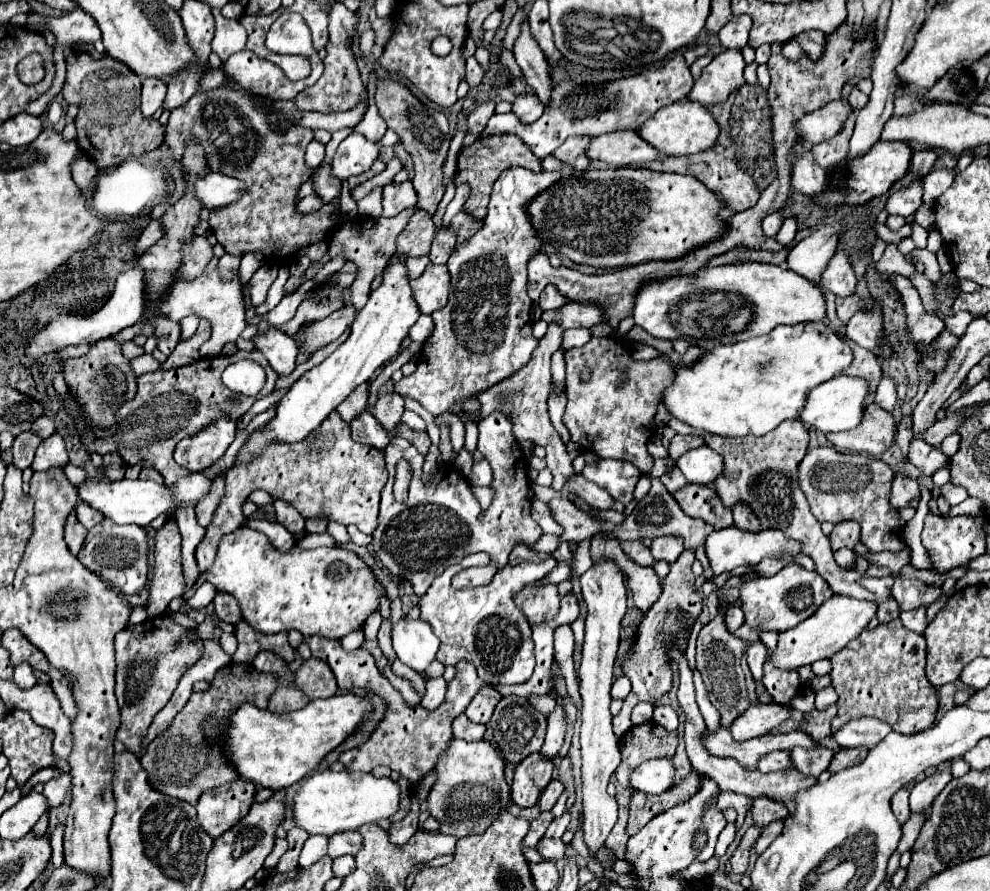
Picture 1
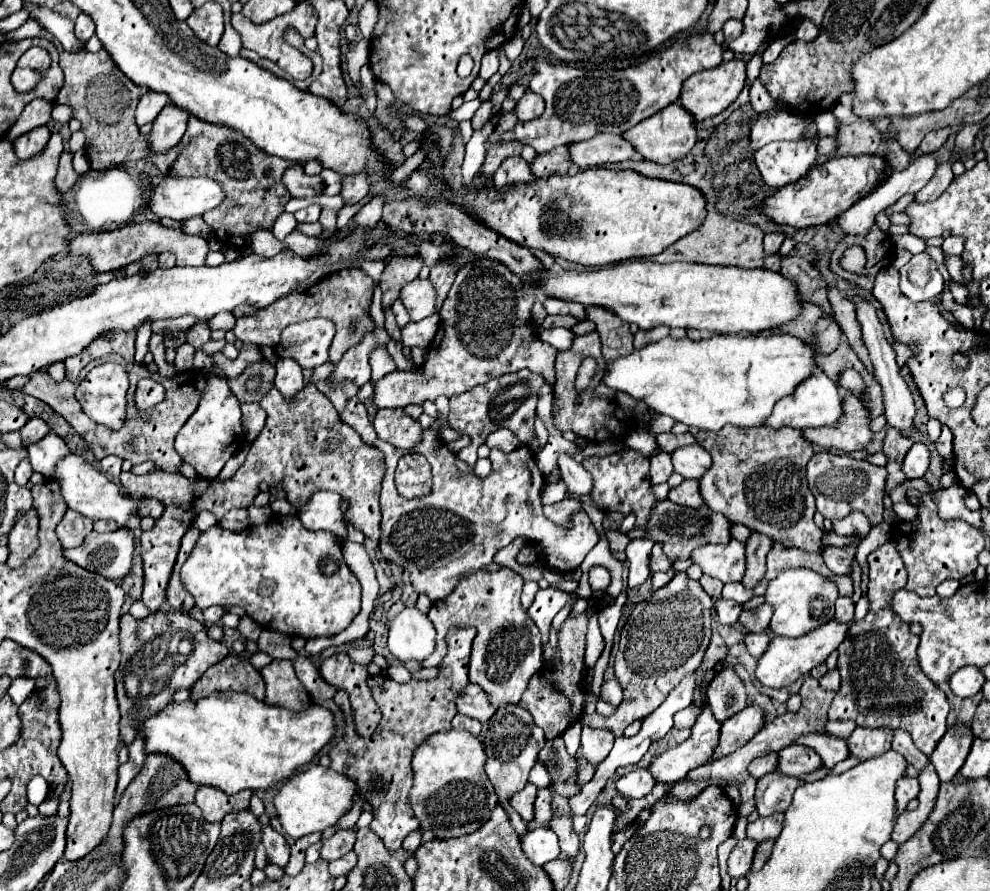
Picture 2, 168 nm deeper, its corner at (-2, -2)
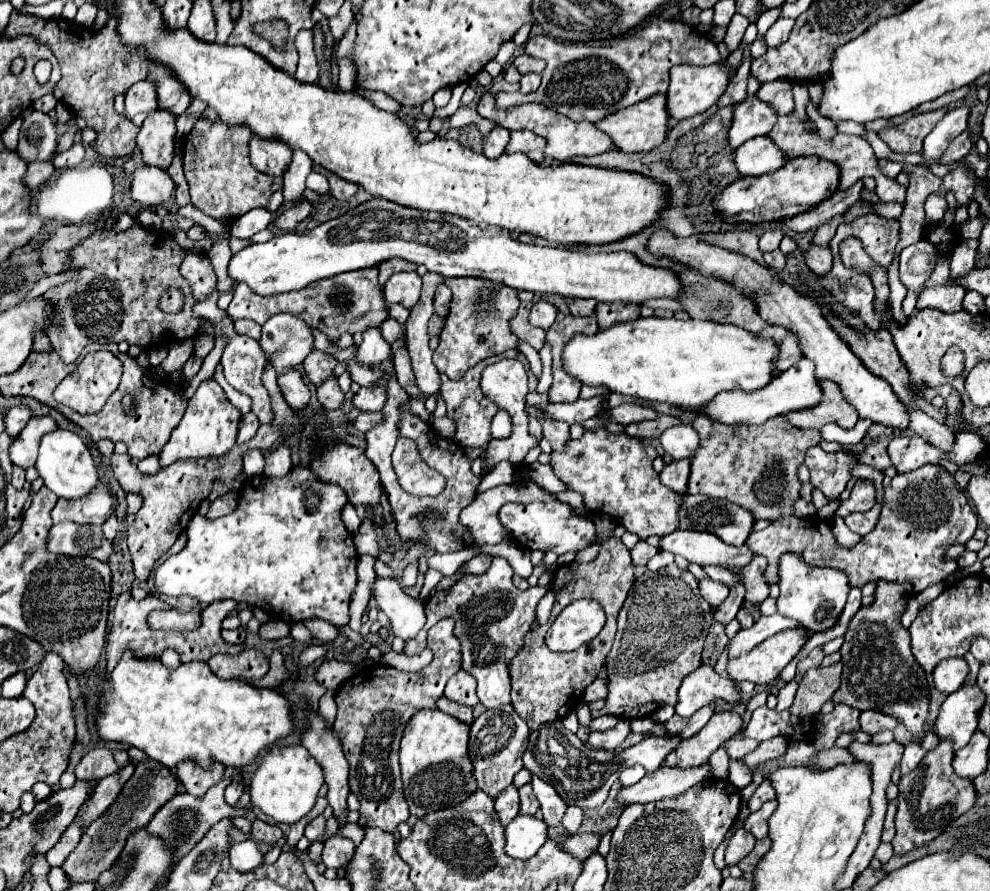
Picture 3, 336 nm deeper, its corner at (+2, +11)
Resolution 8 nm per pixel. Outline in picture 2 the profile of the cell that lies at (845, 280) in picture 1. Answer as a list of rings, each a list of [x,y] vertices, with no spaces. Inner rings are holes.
[[[854,295],[852,297],[852,303],[856,307],[856,315],[858,315],[858,321],[862,325],[862,333],[864,333],[864,343],[870,351],[870,361],[874,365],[874,377],[878,379],[878,383],[882,385],[882,395],[884,395],[884,411],[886,411],[886,419],[888,419],[888,425],[898,429],[898,431],[904,431],[908,427],[912,427],[912,419],[914,419],[914,401],[912,401],[912,393],[900,373],[900,367],[896,363],[896,353],[892,349],[892,343],[886,339],[884,335],[884,329],[882,329],[882,323],[878,319],[878,313],[876,309],[872,307],[872,303],[868,299],[864,299],[862,295]]]

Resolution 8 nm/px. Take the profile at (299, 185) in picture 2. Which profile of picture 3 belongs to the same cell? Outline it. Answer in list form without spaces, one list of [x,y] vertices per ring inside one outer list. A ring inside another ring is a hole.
[[[252,134],[248,148],[250,148],[252,166],[270,176],[282,176],[292,158],[292,150],[282,140],[274,138],[270,140]]]

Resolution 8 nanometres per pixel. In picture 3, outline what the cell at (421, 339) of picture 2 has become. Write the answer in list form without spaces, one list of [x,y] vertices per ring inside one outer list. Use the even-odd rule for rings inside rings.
[[[388,318],[386,322],[382,322],[382,324],[378,326],[378,330],[380,330],[382,338],[384,338],[388,344],[392,344],[392,342],[402,334],[402,326],[400,326],[394,318]]]

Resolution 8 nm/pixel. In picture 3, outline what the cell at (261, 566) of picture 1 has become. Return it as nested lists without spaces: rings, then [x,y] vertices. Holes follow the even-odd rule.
[[[294,466],[282,478],[252,476],[246,478],[240,490],[238,506],[232,514],[208,520],[196,514],[188,524],[188,544],[186,548],[170,556],[154,574],[154,584],[160,594],[166,596],[192,596],[200,600],[202,608],[214,600],[238,600],[250,606],[266,610],[272,618],[284,620],[288,624],[302,622],[308,618],[322,618],[336,628],[348,624],[350,594],[356,588],[356,564],[358,552],[354,548],[352,534],[344,528],[340,512],[348,502],[344,490],[336,484],[326,484],[310,472],[308,466]],[[308,486],[318,494],[320,504],[316,510],[306,510],[304,498]]]

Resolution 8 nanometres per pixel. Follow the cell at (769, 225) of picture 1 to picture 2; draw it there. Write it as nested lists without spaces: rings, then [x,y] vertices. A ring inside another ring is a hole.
[[[772,231],[772,233],[766,233],[764,235],[764,251],[766,253],[776,253],[784,241],[784,233],[778,233],[778,231]]]

